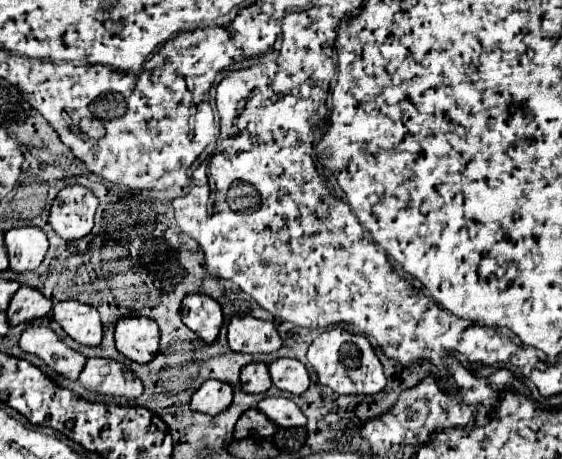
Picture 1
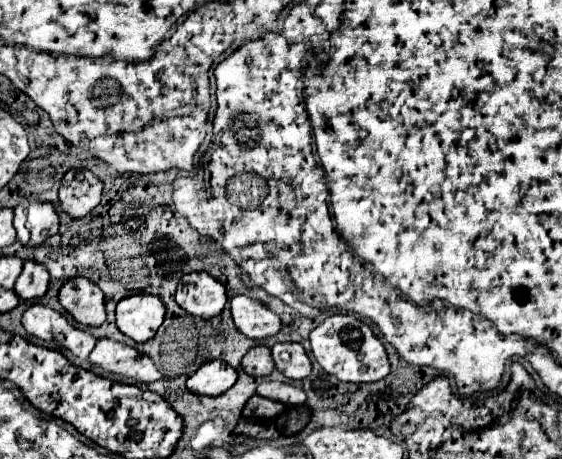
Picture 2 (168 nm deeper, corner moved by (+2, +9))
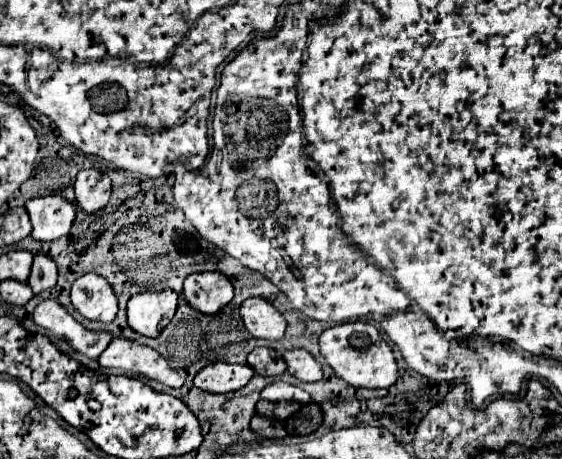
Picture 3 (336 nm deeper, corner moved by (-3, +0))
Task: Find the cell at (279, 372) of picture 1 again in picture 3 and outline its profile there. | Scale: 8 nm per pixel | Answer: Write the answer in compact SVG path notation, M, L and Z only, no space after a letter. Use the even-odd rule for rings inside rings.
M289 349L283 353L287 361L287 371L297 377L299 381L319 381L323 377L321 363L305 349Z

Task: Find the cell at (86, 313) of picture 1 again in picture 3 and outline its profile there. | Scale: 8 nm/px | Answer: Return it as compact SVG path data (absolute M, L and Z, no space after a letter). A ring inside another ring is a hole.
M97 273L81 275L73 283L71 301L75 309L91 321L111 323L117 315L117 297L109 281Z

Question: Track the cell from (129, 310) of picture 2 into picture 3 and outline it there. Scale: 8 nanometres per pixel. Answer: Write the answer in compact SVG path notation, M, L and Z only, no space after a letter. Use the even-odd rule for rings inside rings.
M173 289L137 293L127 303L127 319L133 331L145 337L157 337L173 319L179 295Z

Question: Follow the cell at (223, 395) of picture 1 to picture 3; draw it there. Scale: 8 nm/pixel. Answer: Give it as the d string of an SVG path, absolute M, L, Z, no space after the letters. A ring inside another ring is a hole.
M209 363L195 375L195 385L209 393L237 391L251 381L255 371L249 365L231 363Z

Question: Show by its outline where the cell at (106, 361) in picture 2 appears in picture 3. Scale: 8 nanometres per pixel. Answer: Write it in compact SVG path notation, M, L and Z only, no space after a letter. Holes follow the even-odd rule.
M113 337L109 347L101 353L99 363L101 363L101 367L117 369L123 373L129 373L129 371L141 373L149 379L161 381L175 389L183 387L183 383L185 383L185 379L175 369L171 369L167 359L161 357L155 349L133 343L125 337Z

